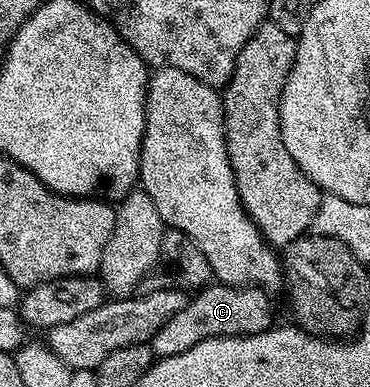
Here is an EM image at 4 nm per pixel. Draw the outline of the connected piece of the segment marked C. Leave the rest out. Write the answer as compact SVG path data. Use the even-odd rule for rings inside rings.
M209 284L207 287L193 292L188 298L186 307L178 311L178 315L162 323L150 342L153 358L182 355L182 351L190 351L194 343L202 343L215 337L245 337L258 335L262 331L273 328L272 301L265 290L238 285Z

